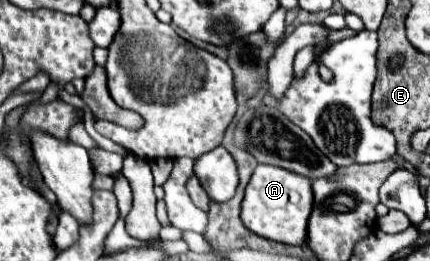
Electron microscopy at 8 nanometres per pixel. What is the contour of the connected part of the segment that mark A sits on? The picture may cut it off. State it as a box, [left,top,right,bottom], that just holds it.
[241,165,311,245]

